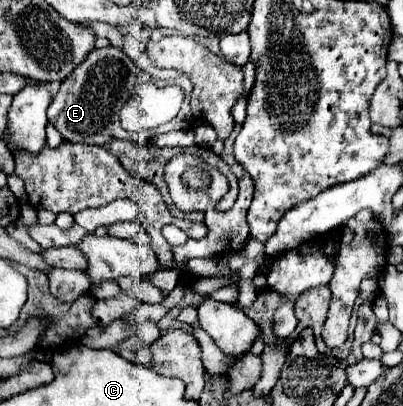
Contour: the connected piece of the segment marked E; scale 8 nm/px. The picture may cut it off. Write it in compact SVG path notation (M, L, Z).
M106 47L94 49L88 53L86 61L80 63L70 77L66 77L60 85L60 91L48 105L48 121L60 131L64 141L86 143L86 145L108 145L114 139L112 123L122 109L122 105L132 95L134 83L138 83L138 75L142 69L134 65L134 61L122 53L122 49Z

